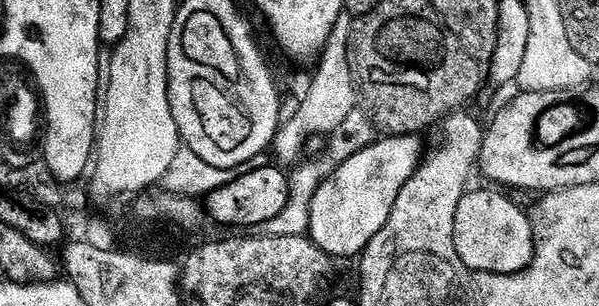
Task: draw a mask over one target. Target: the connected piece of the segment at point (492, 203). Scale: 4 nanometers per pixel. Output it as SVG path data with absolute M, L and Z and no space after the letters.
M464 191L450 217L450 251L470 271L490 272L493 276L511 276L522 272L535 254L535 233L526 211L522 212L502 191Z

